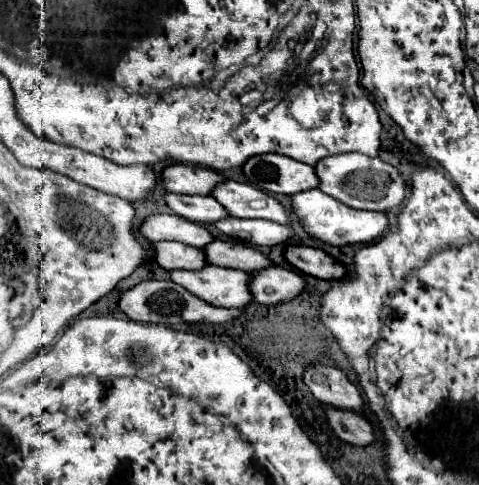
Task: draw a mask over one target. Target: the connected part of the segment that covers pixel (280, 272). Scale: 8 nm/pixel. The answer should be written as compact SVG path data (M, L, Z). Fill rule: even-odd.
M268 267L266 271L252 273L252 295L256 303L262 305L278 305L284 301L292 301L300 297L300 293L306 289L306 279L286 267Z

